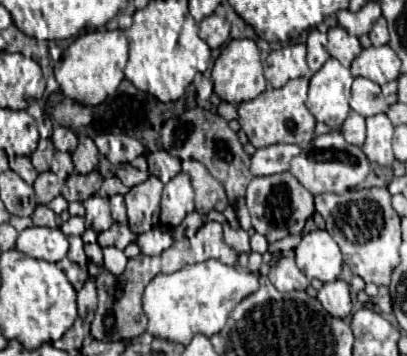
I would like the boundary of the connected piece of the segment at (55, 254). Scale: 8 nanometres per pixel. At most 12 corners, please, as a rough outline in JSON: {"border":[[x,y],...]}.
{"border":[[25,228],[17,250],[39,260],[67,256],[59,228]]}

